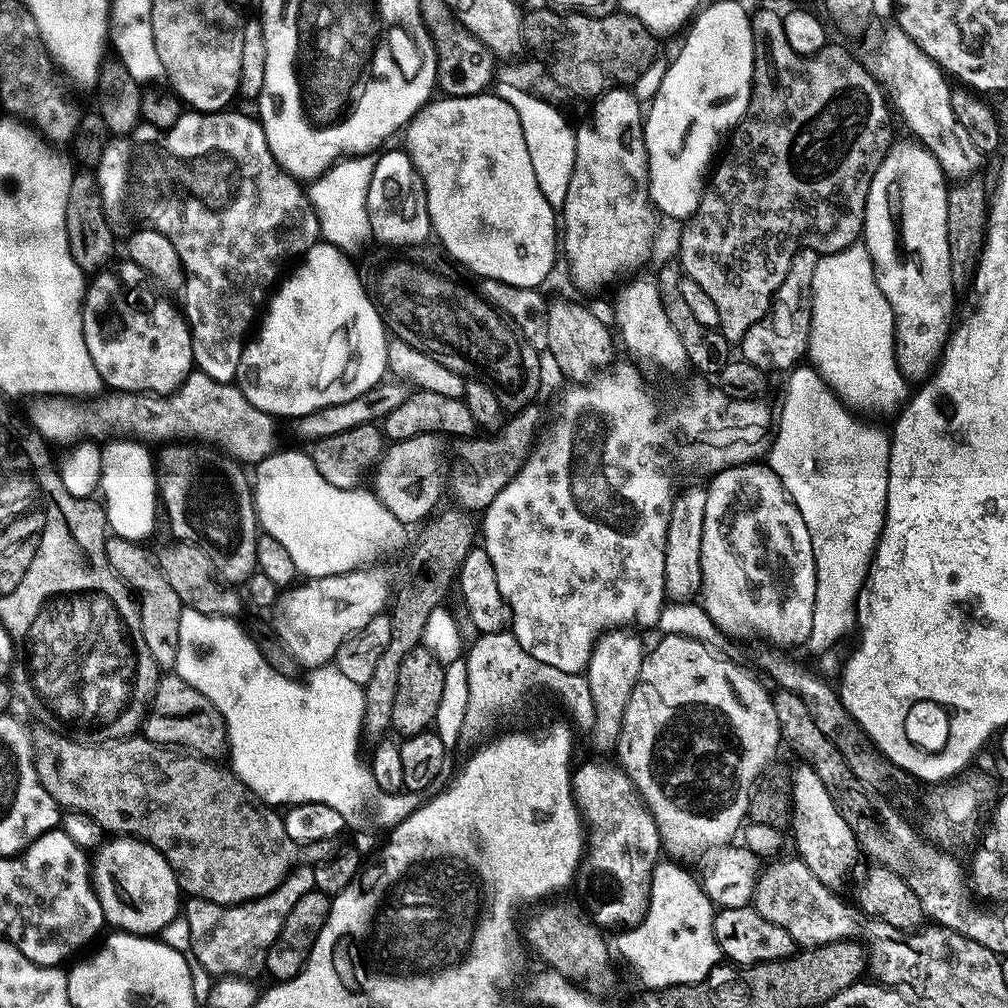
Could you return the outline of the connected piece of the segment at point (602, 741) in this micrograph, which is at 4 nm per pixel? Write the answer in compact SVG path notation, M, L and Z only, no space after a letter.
M613 630L605 633L592 648L592 657L586 669L590 698L594 698L594 726L590 733L592 744L600 752L608 752L620 743L620 727L630 702L630 694L638 682L642 662L646 655L646 644L643 644L637 633L632 630Z

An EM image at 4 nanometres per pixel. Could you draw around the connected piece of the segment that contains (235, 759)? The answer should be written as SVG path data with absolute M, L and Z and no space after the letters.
M193 608L182 610L180 621L178 622L178 633L180 637L180 649L178 653L178 668L174 671L175 675L180 676L186 682L190 682L190 686L194 686L194 690L198 690L198 694L202 694L206 698L210 698L210 702L222 714L224 725L228 728L228 752L232 756L231 771L235 772L236 777L241 780L252 793L255 794L257 800L264 801L269 806L291 806L293 804L305 804L306 802L322 802L326 806L334 806L334 810L338 810L338 814L342 814L342 818L353 816L348 822L349 825L359 825L357 815L363 816L366 820L373 809L376 801L376 788L371 786L369 777L372 775L371 767L367 763L360 764L360 758L356 754L356 742L360 740L362 729L361 720L364 713L364 690L361 685L350 682L350 678L346 678L346 674L342 674L342 670L338 670L334 666L325 666L323 668L314 668L307 673L308 681L303 684L300 680L292 680L291 675L274 670L264 660L263 654L260 652L259 643L244 633L244 628L240 625L239 619L231 616L211 616L210 614L202 614Z

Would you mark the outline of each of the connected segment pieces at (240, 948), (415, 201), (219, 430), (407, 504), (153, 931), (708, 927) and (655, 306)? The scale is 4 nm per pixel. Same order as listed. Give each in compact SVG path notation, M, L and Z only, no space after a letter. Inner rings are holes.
M297 864L270 894L247 900L245 904L215 904L209 900L189 899L183 905L182 917L189 926L187 947L196 960L216 978L256 978L265 971L268 947L276 941L286 914L302 894L313 891L314 870L311 864Z
M384 150L376 156L374 174L370 178L368 201L369 226L371 235L384 244L393 244L396 250L407 250L425 243L427 236L433 235L428 203L424 193L424 183L408 157L407 151L388 152Z
M193 370L175 392L170 392L166 396L138 392L117 392L115 390L109 391L107 394L109 396L97 395L95 397L95 400L97 399L96 405L88 404L92 402L81 402L79 399L66 396L37 396L27 401L27 423L35 428L45 442L52 446L68 443L71 445L73 443L72 432L85 432L85 437L96 442L108 442L113 438L131 438L133 441L141 441L148 446L160 444L163 440L172 440L168 442L205 440L208 446L215 446L219 451L244 466L257 465L260 460L271 455L276 446L274 444L276 442L277 421L271 414L258 410L258 406L254 406L240 393L239 387L235 383L214 382L214 378L210 378L205 372L199 370Z
M435 435L415 436L389 443L371 473L371 491L382 506L405 526L427 521L437 511L436 503L446 492L446 480L440 477L440 444Z
M123 834L117 835L115 838L105 839L91 853L90 875L98 876L98 878L112 878L112 880L136 878L132 888L136 888L136 896L140 896L138 894L140 890L144 894L144 900L146 900L144 908L146 908L146 918L148 918L146 928L150 926L150 937L155 937L158 933L161 933L172 920L177 918L181 911L182 893L180 883L176 881L174 870L168 865L163 854L154 850L154 846L150 846L144 840L137 840ZM138 876L144 876L144 880L140 880Z
M672 860L659 861L652 872L652 885L650 886L650 898L648 909L639 924L621 931L620 936L614 942L615 955L621 956L630 967L636 971L638 979L644 983L648 990L657 988L669 988L675 984L697 984L708 979L712 969L721 963L722 953L718 942L714 938L714 905L712 899L704 893L703 883L696 880L680 865Z
M641 278L631 279L628 283L625 283L623 287L619 289L620 293L617 294L616 300L614 299L614 307L616 310L616 323L614 325L615 331L618 333L620 331L620 336L624 339L625 344L628 346L629 350L634 352L638 356L642 356L646 360L653 360L654 363L658 364L662 368L680 368L685 367L688 364L688 355L686 350L682 350L682 338L678 338L678 334L674 330L674 326L670 326L670 318L666 318L666 310L662 306L662 298L660 297L660 286L655 279L652 280L640 280Z

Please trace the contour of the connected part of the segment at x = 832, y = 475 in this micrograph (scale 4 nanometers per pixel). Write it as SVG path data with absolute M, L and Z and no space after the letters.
M863 243L836 248L829 256L824 254L820 257L812 283L812 325L807 359L812 360L821 377L814 369L805 366L797 366L787 373L784 405L780 412L778 408L766 464L774 474L778 474L789 498L798 506L798 514L802 514L806 530L810 530L816 559L816 605L814 626L806 648L807 651L824 652L834 647L851 628L853 631L857 627L857 601L868 583L868 570L884 529L888 501L889 433L855 420L844 409L844 404L860 412L896 414L910 395L909 381L904 379L896 364L896 316L890 302L886 302L886 294L878 290L872 259Z

